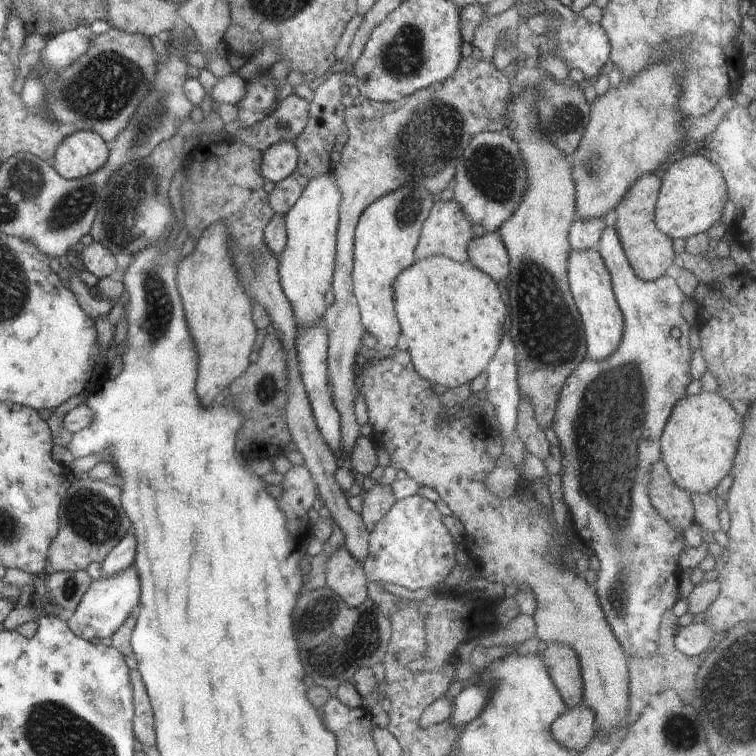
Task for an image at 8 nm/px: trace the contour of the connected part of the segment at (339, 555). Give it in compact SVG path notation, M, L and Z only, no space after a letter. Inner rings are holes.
M343 547L338 548L332 556L330 556L330 559L328 560L328 563L326 564L326 586L331 589L335 594L338 594L340 596L340 599L350 608L354 609L360 606L360 604L363 604L368 598L369 593L367 590L367 578L365 576L365 573L363 572L363 566L362 564L358 563Z

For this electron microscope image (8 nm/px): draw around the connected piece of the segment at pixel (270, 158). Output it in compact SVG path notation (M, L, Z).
M294 142L277 143L263 153L261 176L273 183L280 183L294 173L299 153Z

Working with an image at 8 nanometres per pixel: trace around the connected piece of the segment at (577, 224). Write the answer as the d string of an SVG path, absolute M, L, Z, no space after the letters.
M576 214L568 236L571 251L583 252L585 249L596 250L605 226L605 219L583 220Z

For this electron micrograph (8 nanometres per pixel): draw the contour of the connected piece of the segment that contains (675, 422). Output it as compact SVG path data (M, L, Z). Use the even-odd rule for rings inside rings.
M714 392L686 395L676 402L661 437L661 460L672 481L689 494L709 494L731 472L744 418L730 402Z

